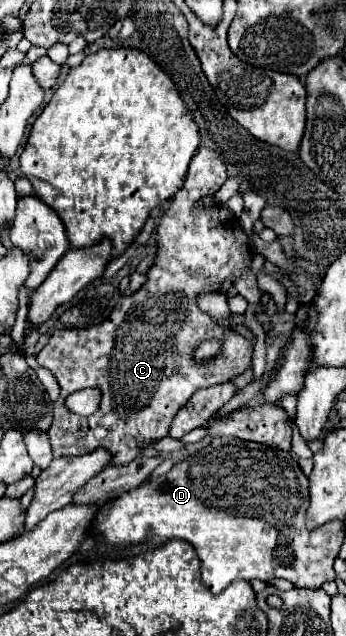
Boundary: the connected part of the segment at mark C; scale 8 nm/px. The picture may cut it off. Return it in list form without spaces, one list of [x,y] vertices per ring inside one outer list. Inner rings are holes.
[[[207,147],[199,149],[189,165],[183,189],[177,191],[175,197],[171,199],[171,207],[161,219],[161,229],[157,227],[157,259],[147,273],[147,283],[139,291],[131,295],[123,295],[123,299],[115,305],[109,319],[103,321],[101,325],[87,327],[87,329],[57,329],[53,331],[49,343],[41,349],[39,365],[49,369],[61,387],[61,395],[55,401],[55,409],[53,409],[55,411],[53,425],[49,429],[53,457],[85,455],[95,451],[97,447],[103,447],[111,453],[113,465],[119,467],[127,465],[129,461],[139,457],[145,447],[151,447],[155,441],[163,439],[169,433],[169,425],[173,417],[197,389],[231,381],[251,365],[253,345],[243,335],[237,335],[235,331],[215,325],[211,317],[199,311],[195,303],[199,293],[219,291],[225,279],[235,277],[251,267],[249,237],[241,231],[239,221],[233,213],[217,205],[201,211],[191,209],[197,199],[205,195],[215,195],[215,191],[221,189],[225,179],[227,173],[221,157],[213,149]],[[211,337],[223,341],[223,353],[217,357],[217,361],[209,361],[207,365],[197,365],[193,361],[193,351],[201,341]],[[87,387],[97,387],[101,391],[99,409],[89,417],[71,415],[69,409],[65,407],[65,399],[71,393]],[[101,425],[105,427],[103,439],[97,437],[97,427]]]

